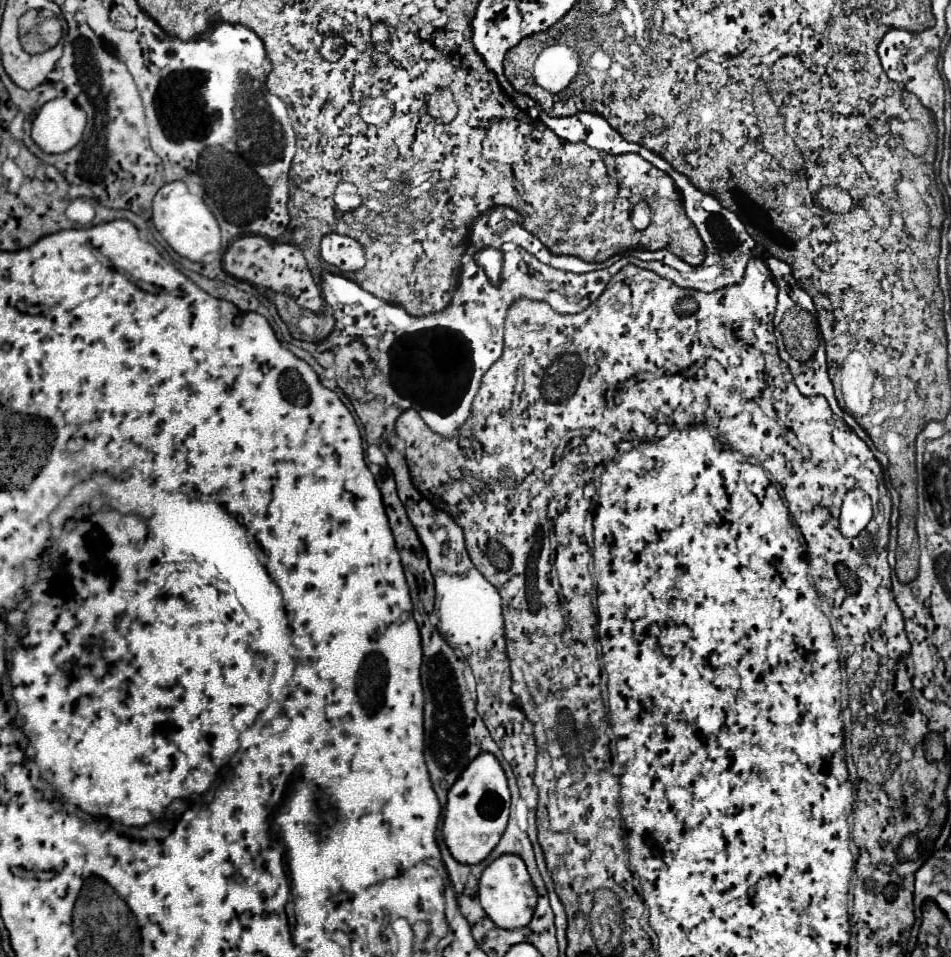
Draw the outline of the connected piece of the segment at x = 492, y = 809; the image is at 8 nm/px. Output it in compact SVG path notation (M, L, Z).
M479 754L449 790L443 812L443 839L461 864L479 864L501 840L509 820L509 788L505 772L493 754Z

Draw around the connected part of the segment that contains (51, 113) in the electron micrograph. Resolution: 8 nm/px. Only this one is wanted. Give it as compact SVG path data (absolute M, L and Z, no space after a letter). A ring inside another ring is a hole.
M69 98L49 100L33 120L33 140L47 154L71 150L83 136L85 112Z

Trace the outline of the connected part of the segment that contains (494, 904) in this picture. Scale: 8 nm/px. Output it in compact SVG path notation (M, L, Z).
M505 854L485 868L479 880L479 900L485 914L495 922L495 926L505 930L523 928L533 918L533 908L537 904L537 892L525 868L525 862L515 854Z

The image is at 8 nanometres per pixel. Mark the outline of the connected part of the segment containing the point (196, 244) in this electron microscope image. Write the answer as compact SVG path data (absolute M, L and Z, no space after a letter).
M185 182L165 184L153 198L153 224L167 240L167 244L183 258L199 262L209 252L221 249L221 232L217 218L209 212L205 202L187 190Z

